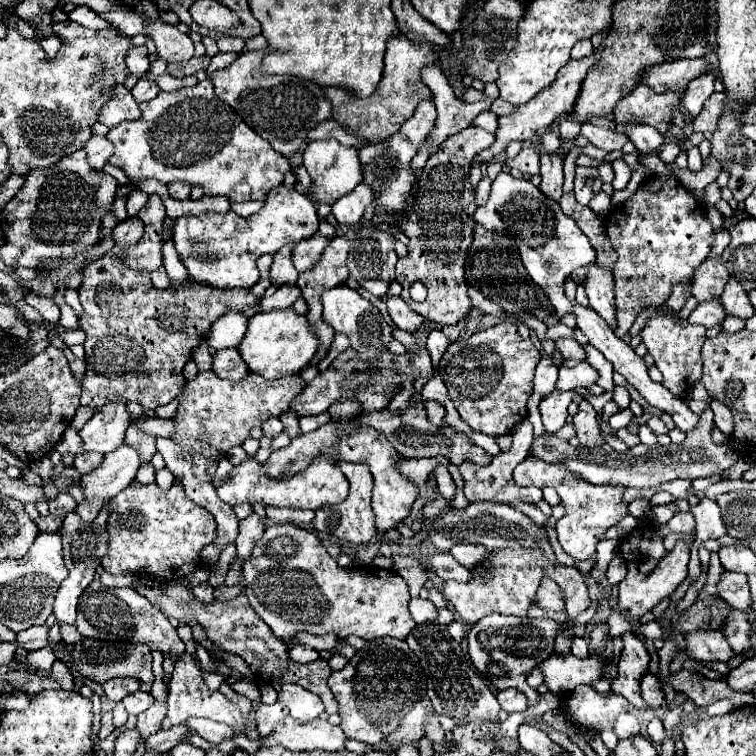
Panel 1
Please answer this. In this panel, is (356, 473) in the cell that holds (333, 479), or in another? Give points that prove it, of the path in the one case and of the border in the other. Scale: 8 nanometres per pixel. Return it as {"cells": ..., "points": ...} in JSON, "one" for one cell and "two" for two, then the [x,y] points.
{"cells":"two","points":[[315,511],[322,506],[344,502],[348,497],[348,479],[337,467],[336,461]]}

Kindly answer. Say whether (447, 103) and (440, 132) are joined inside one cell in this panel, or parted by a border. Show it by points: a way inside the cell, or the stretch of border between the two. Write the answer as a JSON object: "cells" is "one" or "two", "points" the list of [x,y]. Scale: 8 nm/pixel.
{"cells":"one","points":[[443,117]]}

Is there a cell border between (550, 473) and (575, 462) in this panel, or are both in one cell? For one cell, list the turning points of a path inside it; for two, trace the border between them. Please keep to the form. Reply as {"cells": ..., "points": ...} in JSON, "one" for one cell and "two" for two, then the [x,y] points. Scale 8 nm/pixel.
{"cells":"two","points":[[530,455],[548,462],[548,464],[564,465],[572,474],[576,474],[576,476],[583,478],[590,484],[622,485],[625,489]]}

